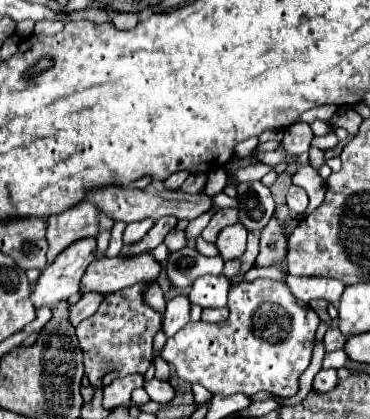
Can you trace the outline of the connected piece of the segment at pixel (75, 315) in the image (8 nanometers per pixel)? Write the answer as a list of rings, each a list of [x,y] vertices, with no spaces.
[[[90,292],[90,294],[82,296],[76,304],[72,304],[72,306],[70,306],[68,322],[76,328],[82,320],[90,318],[90,316],[98,310],[98,306],[100,306],[100,302],[102,302],[102,300],[104,300],[104,296],[98,296],[96,292]]]

